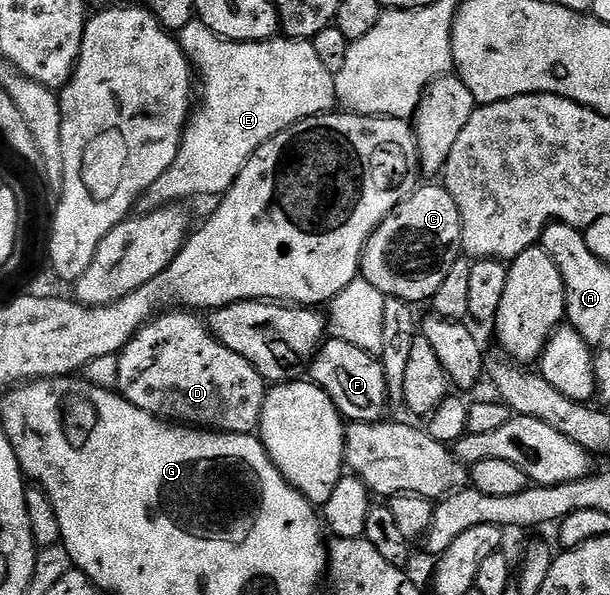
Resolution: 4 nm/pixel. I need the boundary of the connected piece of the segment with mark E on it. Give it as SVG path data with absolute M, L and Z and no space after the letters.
M193 19L176 36L178 45L192 61L193 67L202 75L202 105L197 105L186 128L182 132L180 150L168 170L152 182L147 192L143 192L137 211L145 214L173 205L173 200L186 200L189 196L214 196L221 198L236 182L244 166L276 134L288 130L296 122L313 116L330 114L335 111L338 95L334 85L335 73L320 62L313 43L308 40L275 38L260 40L257 44L242 44L239 40L224 40L217 36L200 19Z

